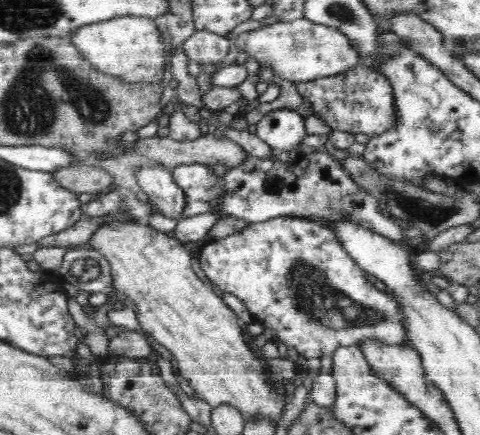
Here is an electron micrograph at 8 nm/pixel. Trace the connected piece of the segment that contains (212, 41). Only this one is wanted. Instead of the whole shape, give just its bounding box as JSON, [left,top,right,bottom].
[182,30,231,67]

